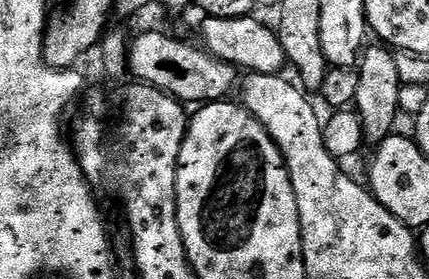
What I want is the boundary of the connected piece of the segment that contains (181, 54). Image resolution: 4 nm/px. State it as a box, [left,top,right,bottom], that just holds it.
[129,31,238,105]

